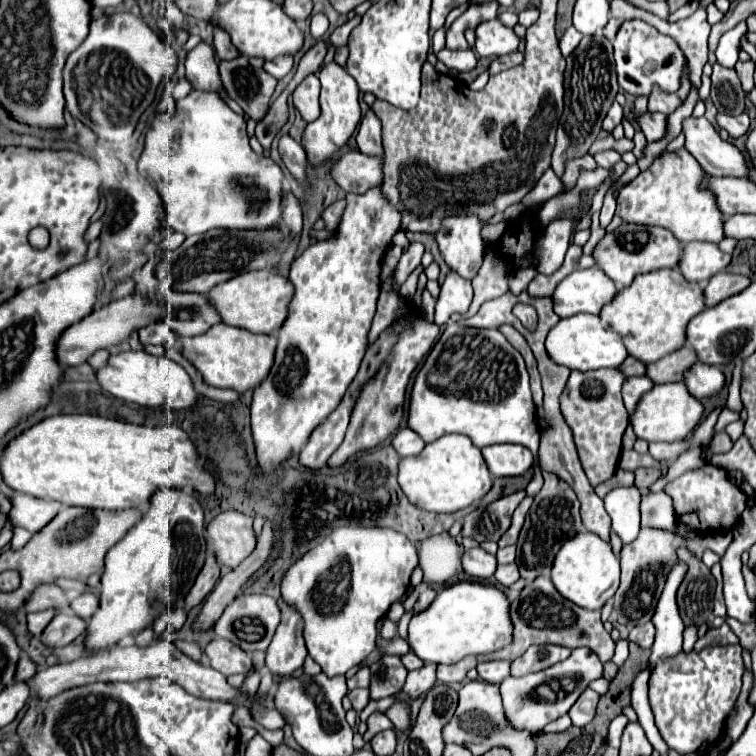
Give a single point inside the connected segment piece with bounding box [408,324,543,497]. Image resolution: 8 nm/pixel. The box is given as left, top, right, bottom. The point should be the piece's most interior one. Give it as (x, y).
(473, 382)

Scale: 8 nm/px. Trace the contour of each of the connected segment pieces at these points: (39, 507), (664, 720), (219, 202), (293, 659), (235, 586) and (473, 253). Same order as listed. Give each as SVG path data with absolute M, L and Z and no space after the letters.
M14 494L12 496L12 510L10 510L10 520L14 526L26 528L28 532L36 534L56 512L60 512L62 504L56 504L54 500L40 500L32 498L28 494Z
M706 646L702 652L680 652L656 664L650 676L650 706L664 742L680 754L698 752L704 742L718 742L724 722L742 686L742 646Z
M190 90L186 98L176 102L176 112L172 116L158 116L152 122L144 138L144 150L138 160L138 170L148 180L158 184L160 196L166 204L166 222L172 230L192 236L204 234L210 228L262 230L282 224L284 174L272 158L262 156L264 149L255 136L249 142L250 144L244 116L232 112L218 96L218 92Z
M278 600L278 606L282 608L282 622L266 652L266 666L274 676L290 676L302 668L308 652L302 638L300 614L282 600Z
M266 522L264 528L262 528L262 534L256 542L256 548L254 552L240 564L236 566L234 570L230 570L228 574L224 574L216 588L212 590L212 594L206 598L204 606L202 606L202 612L198 616L198 620L194 622L194 628L198 630L204 630L204 628L210 628L212 622L216 622L224 608L236 598L236 594L242 590L242 586L248 582L248 578L262 568L264 562L270 560L272 556L272 544L274 544L274 532L272 532L272 524Z
M446 216L440 224L440 230L434 232L434 238L438 242L438 250L444 258L444 262L456 270L462 278L472 280L482 266L482 236L480 236L482 224L476 220L476 216Z

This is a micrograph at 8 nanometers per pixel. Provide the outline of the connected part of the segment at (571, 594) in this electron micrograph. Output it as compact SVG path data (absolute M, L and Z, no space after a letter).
M578 532L556 554L552 564L552 584L566 600L586 610L600 610L620 584L620 560L614 556L612 546L594 532Z

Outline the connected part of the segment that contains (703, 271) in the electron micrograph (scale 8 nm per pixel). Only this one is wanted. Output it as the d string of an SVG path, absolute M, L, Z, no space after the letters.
M688 242L682 248L682 258L678 264L680 274L696 284L706 284L708 276L724 270L732 256L720 252L718 244L712 242Z

